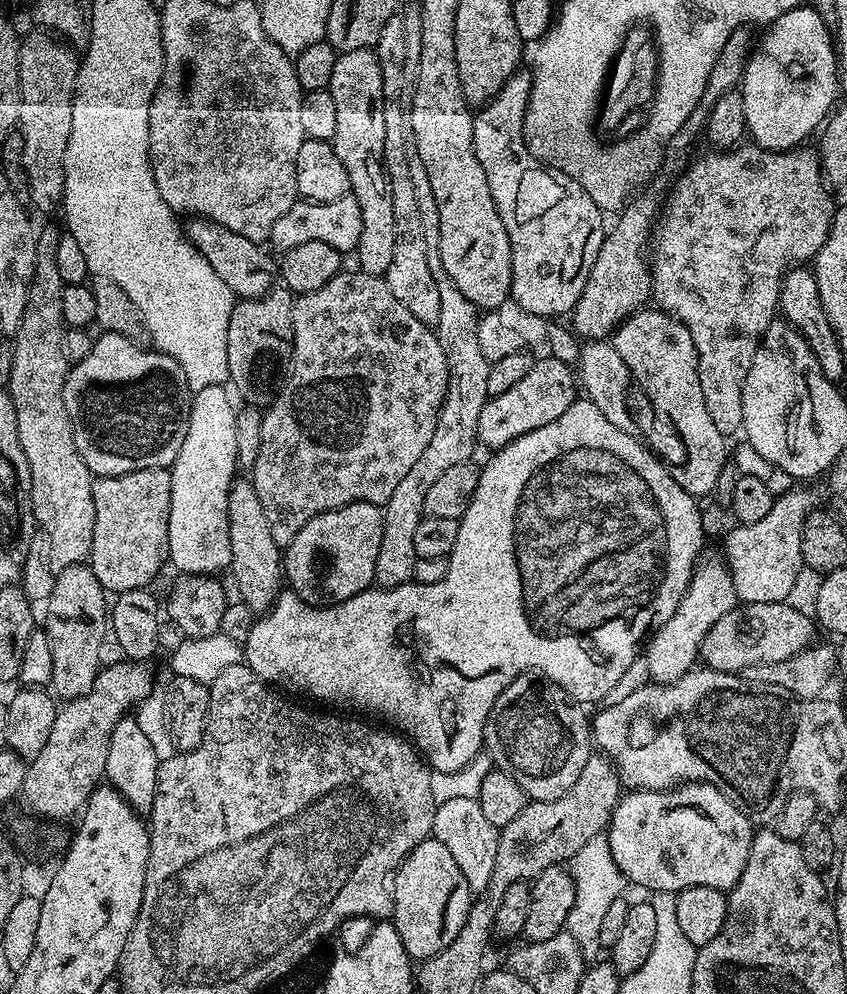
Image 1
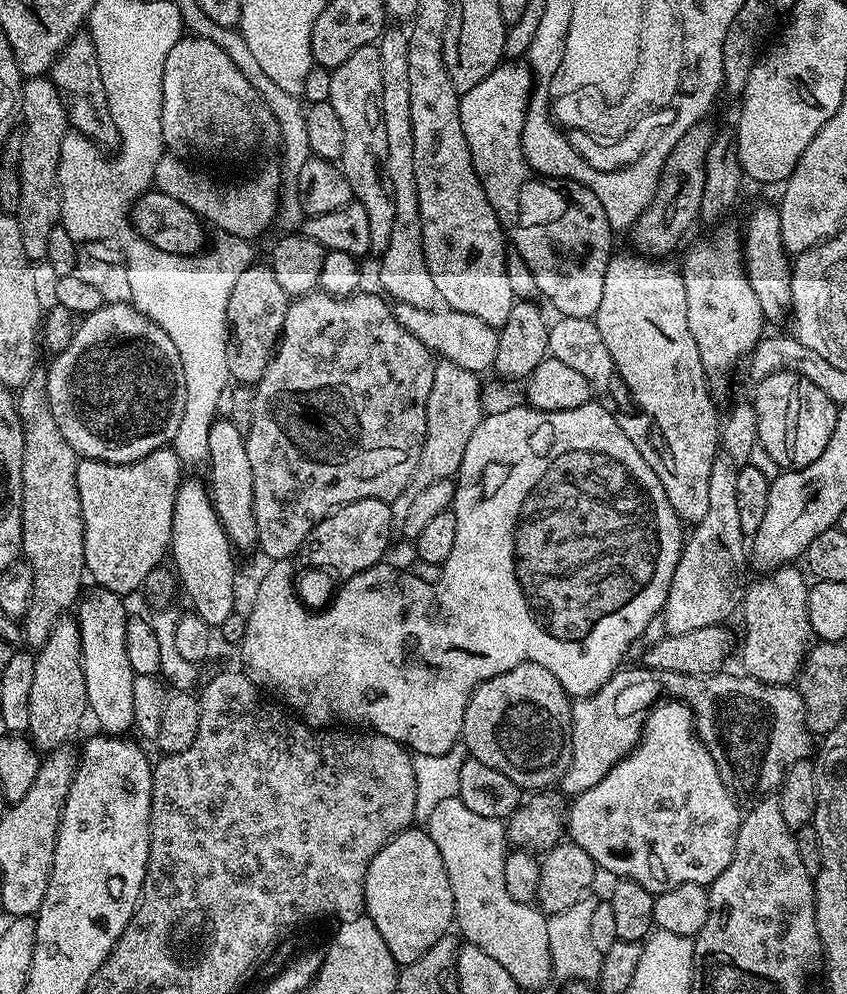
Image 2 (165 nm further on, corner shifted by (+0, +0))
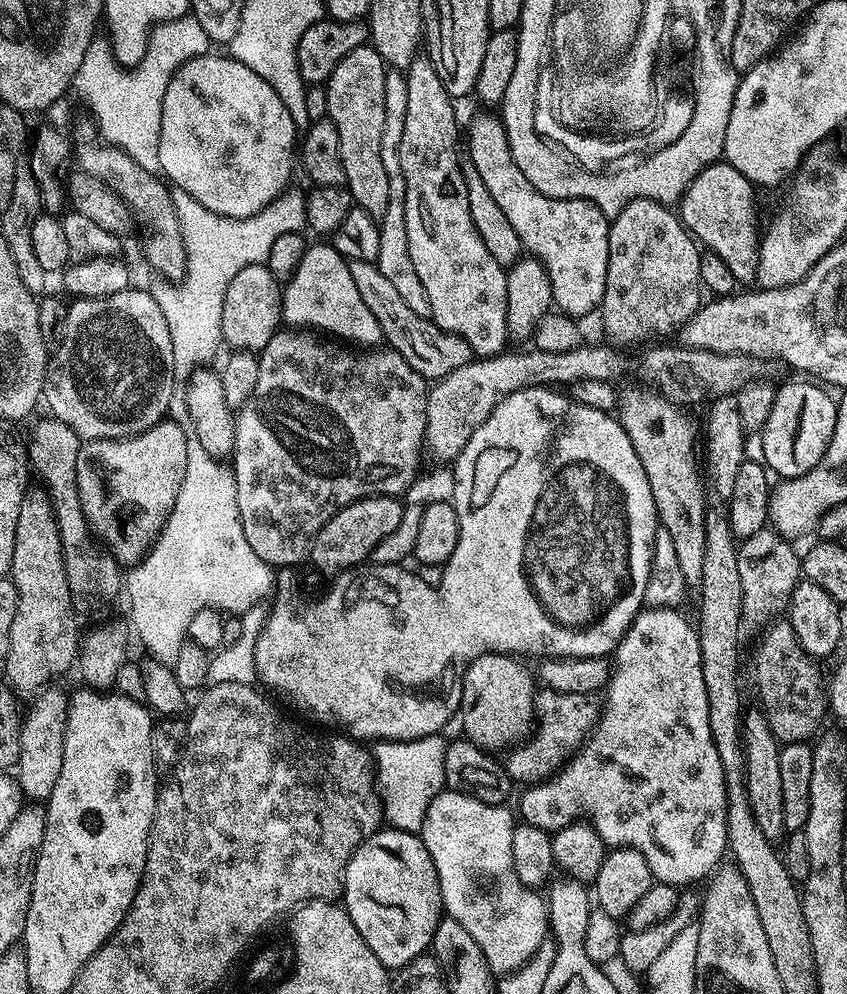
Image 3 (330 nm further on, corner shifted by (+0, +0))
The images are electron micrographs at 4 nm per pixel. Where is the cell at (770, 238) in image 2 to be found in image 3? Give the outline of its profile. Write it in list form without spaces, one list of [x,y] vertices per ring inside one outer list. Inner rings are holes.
[[[717,162],[706,166],[706,170],[690,182],[678,205],[678,215],[685,228],[709,253],[725,262],[734,278],[744,286],[755,281],[762,239],[761,233],[756,233],[756,208],[752,205],[752,192],[753,184],[738,174],[734,166]]]

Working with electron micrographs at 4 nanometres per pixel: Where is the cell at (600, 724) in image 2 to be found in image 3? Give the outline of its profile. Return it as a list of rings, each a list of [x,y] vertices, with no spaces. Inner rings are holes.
[[[541,687],[536,693],[536,719],[534,721],[534,731],[523,742],[517,743],[515,747],[507,753],[508,760],[503,761],[504,769],[508,772],[508,777],[513,782],[521,785],[538,784],[540,781],[553,775],[579,749],[580,745],[588,739],[589,732],[596,726],[598,719],[598,704],[591,695],[560,693],[548,687]]]

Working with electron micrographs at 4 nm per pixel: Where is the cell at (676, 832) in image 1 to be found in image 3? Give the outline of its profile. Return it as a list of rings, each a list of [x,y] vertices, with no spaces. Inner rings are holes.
[[[645,607],[634,618],[632,625],[626,630],[626,634],[620,639],[620,644],[616,648],[614,655],[610,660],[611,675],[608,677],[606,687],[603,689],[602,697],[604,696],[604,704],[602,700],[602,707],[598,712],[598,719],[595,728],[588,734],[588,739],[580,745],[578,751],[557,771],[555,774],[549,776],[547,779],[540,781],[538,784],[529,784],[523,789],[524,793],[520,796],[520,816],[519,819],[523,823],[530,826],[538,826],[538,830],[546,830],[550,834],[555,834],[558,830],[562,830],[566,826],[583,821],[587,818],[592,827],[596,829],[597,834],[604,839],[605,845],[612,848],[636,848],[638,854],[642,854],[642,858],[646,858],[646,862],[650,866],[652,871],[653,881],[661,884],[670,884],[673,886],[681,886],[680,884],[688,884],[684,886],[692,886],[695,880],[700,880],[711,877],[715,873],[720,860],[723,856],[726,856],[726,849],[728,846],[728,835],[726,834],[726,782],[724,781],[724,771],[722,770],[722,758],[718,754],[718,746],[714,746],[714,738],[710,734],[710,706],[708,705],[708,699],[706,698],[706,678],[702,678],[702,654],[700,653],[700,638],[697,629],[683,616],[683,611],[674,608],[649,608]]]

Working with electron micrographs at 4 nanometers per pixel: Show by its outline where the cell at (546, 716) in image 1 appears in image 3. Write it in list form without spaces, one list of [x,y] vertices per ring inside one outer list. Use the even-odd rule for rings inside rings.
[[[487,652],[474,662],[468,664],[462,679],[458,684],[458,695],[460,697],[460,711],[458,713],[458,724],[464,727],[463,735],[479,748],[485,750],[496,750],[492,748],[504,748],[523,741],[533,731],[536,719],[536,693],[538,691],[537,681],[533,673],[527,672],[520,664],[521,661],[515,655],[502,652]]]

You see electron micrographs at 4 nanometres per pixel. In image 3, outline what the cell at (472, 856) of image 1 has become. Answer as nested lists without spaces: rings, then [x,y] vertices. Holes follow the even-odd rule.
[[[439,792],[426,810],[426,818],[419,830],[430,858],[434,858],[434,870],[438,870],[438,886],[442,894],[444,912],[454,917],[478,942],[478,950],[486,958],[494,974],[517,972],[533,954],[545,947],[550,936],[548,906],[545,897],[535,888],[527,888],[514,870],[514,830],[517,821],[507,812],[504,804],[487,804],[461,792]]]

